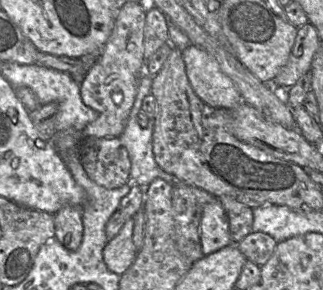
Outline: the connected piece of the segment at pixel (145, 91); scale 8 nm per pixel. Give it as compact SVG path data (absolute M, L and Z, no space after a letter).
M147 73L140 76L133 107L124 131L119 136L130 157L130 180L132 184L143 188L146 188L156 178L161 178L171 185L179 181L172 174L165 172L155 161L152 144L153 121L150 119L146 128L142 128L137 121L143 99L151 94L152 77Z

